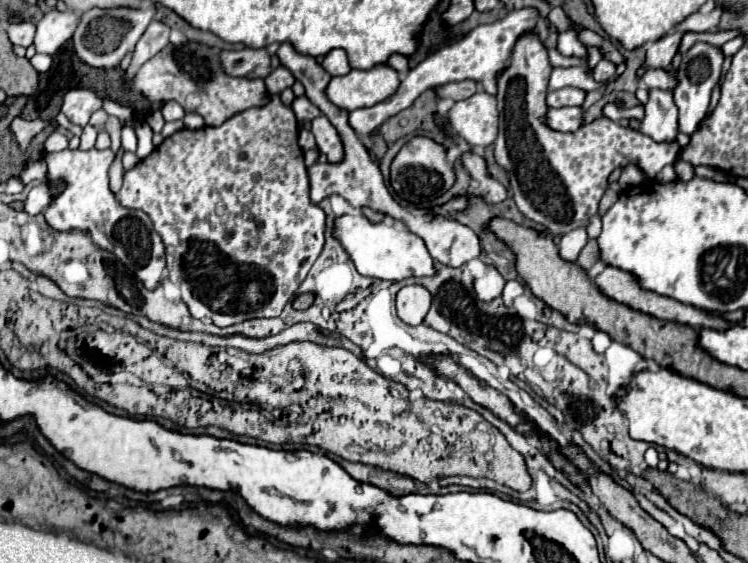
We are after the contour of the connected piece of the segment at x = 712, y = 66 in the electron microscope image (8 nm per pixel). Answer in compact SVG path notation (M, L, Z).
M699 42L695 44L691 50L687 50L681 56L681 64L677 70L679 76L679 84L673 92L675 96L675 104L679 108L679 130L683 134L693 134L697 132L697 128L701 126L701 120L707 114L709 108L709 100L711 100L711 92L715 88L715 84L719 82L721 76L721 66L723 66L723 54L719 48L707 44L707 42Z

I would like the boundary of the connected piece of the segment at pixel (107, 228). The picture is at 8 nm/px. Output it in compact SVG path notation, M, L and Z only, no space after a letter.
M61 150L61 152L47 152L47 166L53 186L63 184L63 192L55 196L53 204L45 208L43 216L47 224L53 230L69 232L69 230L85 230L89 232L91 240L117 256L117 260L129 268L143 284L145 288L153 290L163 278L165 272L165 248L161 242L161 236L155 232L151 218L141 210L131 210L121 206L121 202L115 198L115 194L109 190L109 178L107 170L111 166L115 156L107 150Z

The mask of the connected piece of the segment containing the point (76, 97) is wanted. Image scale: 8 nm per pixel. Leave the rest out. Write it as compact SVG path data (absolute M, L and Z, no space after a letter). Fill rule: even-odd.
M75 88L75 90L69 90L65 94L65 100L63 100L63 106L61 106L61 112L77 126L85 126L89 122L89 116L99 110L103 106L101 98L93 92L93 90L87 90L87 88Z

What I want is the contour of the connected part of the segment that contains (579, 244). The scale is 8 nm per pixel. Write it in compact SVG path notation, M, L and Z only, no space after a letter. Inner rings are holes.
M575 228L567 234L561 236L561 242L559 242L559 254L563 260L567 262L577 262L577 256L579 252L583 250L583 246L587 244L587 232L585 228Z

